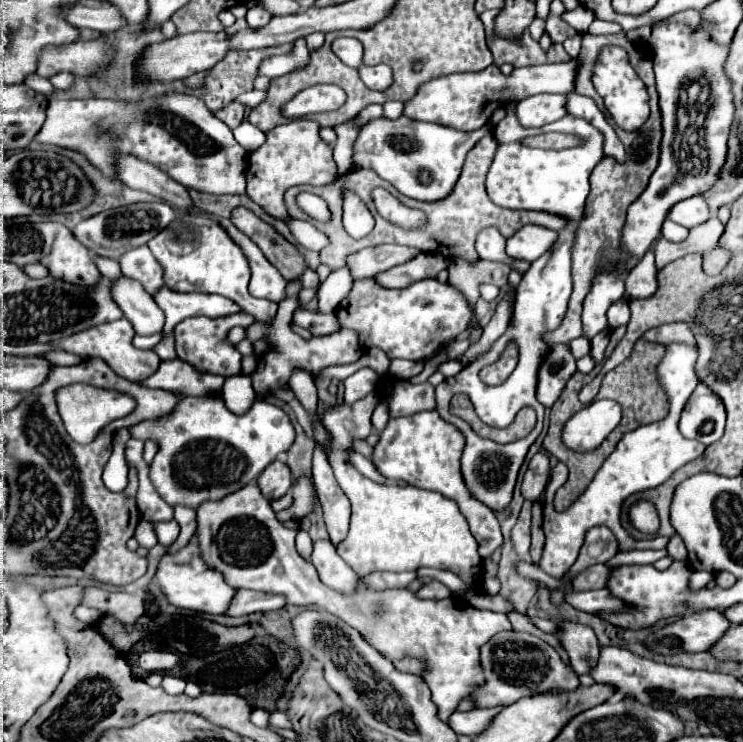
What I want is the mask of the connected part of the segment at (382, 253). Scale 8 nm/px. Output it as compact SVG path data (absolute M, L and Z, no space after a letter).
M377 245L371 249L363 249L349 257L349 269L355 279L373 279L379 273L407 263L417 257L421 251L405 245Z

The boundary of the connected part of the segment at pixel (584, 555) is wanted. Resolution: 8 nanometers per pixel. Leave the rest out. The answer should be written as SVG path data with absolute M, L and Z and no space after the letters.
M591 527L585 535L585 543L581 547L581 553L575 561L575 565L563 575L565 581L571 579L573 573L581 571L583 567L589 567L593 563L607 563L613 555L619 553L617 539L609 527Z

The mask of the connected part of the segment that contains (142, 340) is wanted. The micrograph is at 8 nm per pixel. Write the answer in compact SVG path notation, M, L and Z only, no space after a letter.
M162 332L151 336L142 336L135 334L133 345L140 349L152 349L162 339Z

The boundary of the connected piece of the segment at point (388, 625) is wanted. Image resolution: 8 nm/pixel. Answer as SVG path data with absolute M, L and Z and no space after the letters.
M255 483L245 485L243 489L229 493L219 501L203 501L197 507L197 529L199 529L199 545L203 545L203 557L207 557L209 565L215 565L215 569L225 573L229 585L235 585L239 589L263 591L263 593L281 593L287 597L287 603L301 605L301 607L317 605L329 611L331 615L339 617L359 633L365 633L369 643L391 659L397 659L403 653L415 653L415 657L423 657L429 665L433 665L431 667L433 671L427 673L427 677L423 679L433 693L433 703L439 709L439 719L445 723L449 723L451 713L455 713L457 705L463 699L467 699L475 687L485 685L485 675L479 659L481 645L485 645L493 635L513 629L507 615L473 609L471 605L467 605L465 601L461 603L455 597L447 597L441 601L425 601L425 599L417 599L415 593L409 589L387 589L387 591L367 591L365 601L361 603L355 601L355 595L343 595L325 587L318 573L315 573L315 567L297 553L295 549L297 531L287 529L277 521L269 501L263 497L261 489Z

